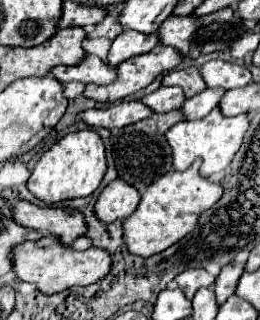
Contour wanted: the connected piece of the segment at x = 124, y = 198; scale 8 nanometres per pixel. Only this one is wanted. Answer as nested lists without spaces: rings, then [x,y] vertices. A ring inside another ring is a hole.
[[[116,179],[108,183],[98,195],[94,205],[94,215],[98,221],[106,225],[116,219],[126,219],[128,215],[134,213],[138,199],[140,199],[140,193],[132,185],[124,183],[122,179]]]

